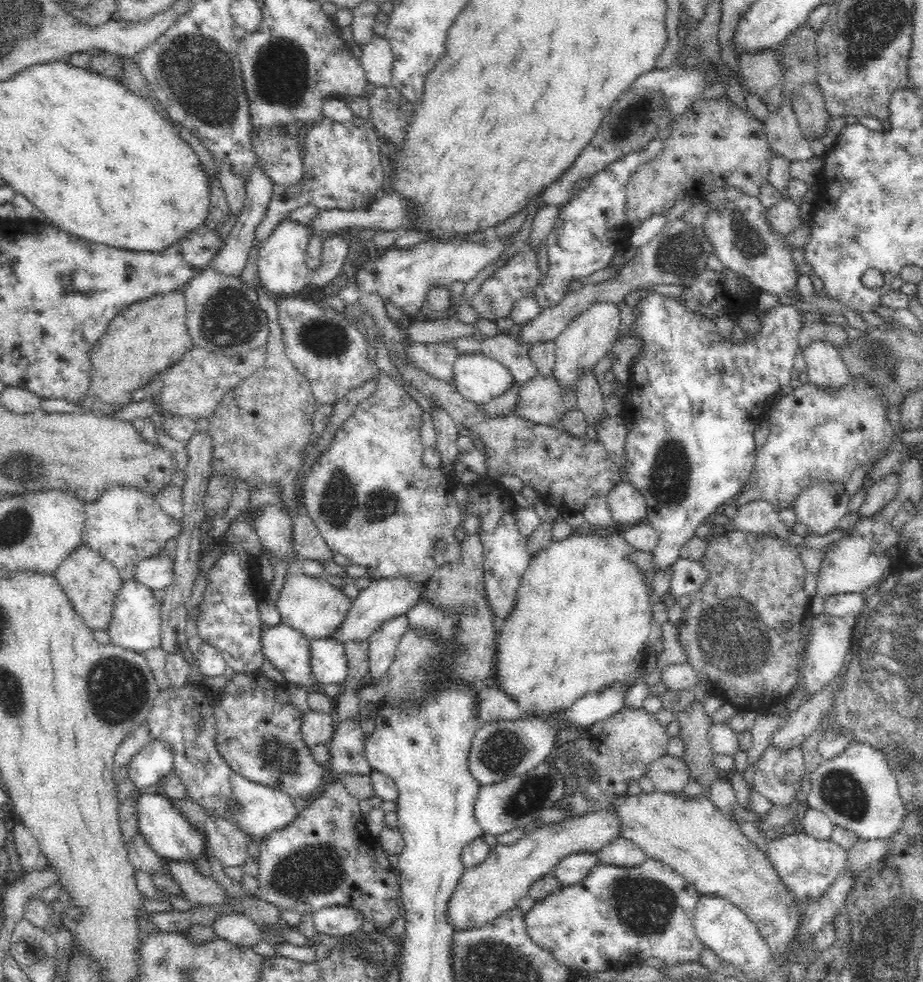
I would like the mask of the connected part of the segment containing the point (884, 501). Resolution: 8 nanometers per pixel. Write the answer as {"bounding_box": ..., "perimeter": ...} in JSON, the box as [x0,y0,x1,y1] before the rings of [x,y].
{"bounding_box":[859,472,900,517],"perimeter":[[[896,472],[870,485],[864,502],[859,508],[862,516],[870,517],[880,512],[884,506],[888,506],[896,498],[898,490],[900,490],[900,480]]]}

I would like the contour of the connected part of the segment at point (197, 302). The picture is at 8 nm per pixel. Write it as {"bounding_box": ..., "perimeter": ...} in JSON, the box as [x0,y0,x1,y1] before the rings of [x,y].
{"bounding_box":[184,263,270,356],"perimeter":[[[208,263],[184,286],[186,327],[194,345],[224,356],[242,356],[261,345],[266,346],[270,325],[261,307],[258,289],[245,284],[240,276],[220,274],[213,269],[214,265]]]}

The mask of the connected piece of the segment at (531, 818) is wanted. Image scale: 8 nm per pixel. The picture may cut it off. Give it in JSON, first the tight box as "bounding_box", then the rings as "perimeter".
{"bounding_box":[474,761,564,834],"perimeter":[[[546,761],[521,775],[503,779],[498,784],[481,786],[474,804],[476,821],[483,834],[504,834],[513,828],[527,828],[537,824],[546,808],[552,808],[556,800],[564,796],[564,773]]]}

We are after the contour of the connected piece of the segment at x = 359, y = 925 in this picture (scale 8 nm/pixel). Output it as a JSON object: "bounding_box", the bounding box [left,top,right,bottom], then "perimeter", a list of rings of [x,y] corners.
{"bounding_box":[313,905,365,937],"perimeter":[[[344,905],[327,907],[313,913],[317,933],[329,937],[342,937],[361,932],[365,922],[358,911]]]}

